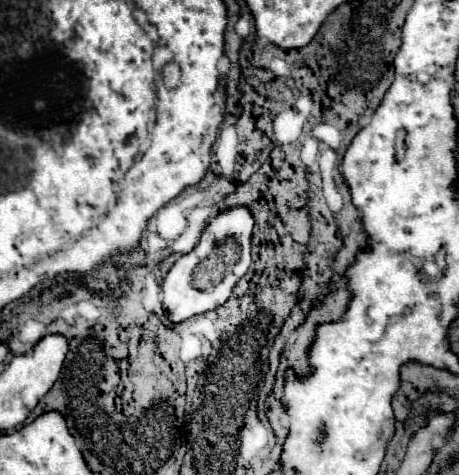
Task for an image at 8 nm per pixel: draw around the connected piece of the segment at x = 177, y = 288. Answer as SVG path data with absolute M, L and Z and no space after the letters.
M246 207L224 211L204 229L194 251L182 255L172 265L162 283L162 309L172 323L182 323L194 315L218 309L228 301L232 287L250 267L252 227L254 219Z

